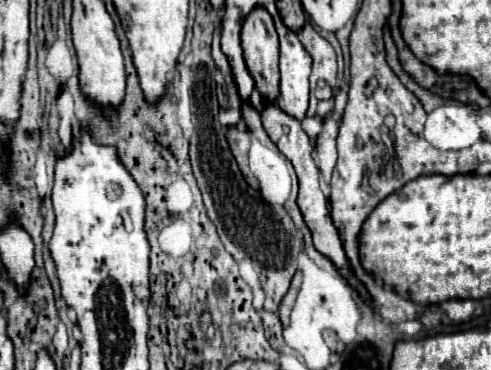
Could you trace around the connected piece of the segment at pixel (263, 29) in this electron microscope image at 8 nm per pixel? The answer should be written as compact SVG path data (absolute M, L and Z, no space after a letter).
M255 7L241 29L241 47L243 47L243 55L245 55L245 63L255 79L255 87L259 89L259 93L265 97L265 101L275 101L275 97L279 95L279 37L273 25L273 17L269 15L269 11L265 7Z

